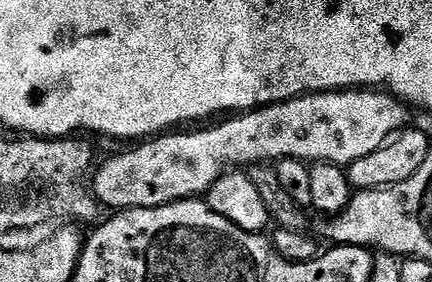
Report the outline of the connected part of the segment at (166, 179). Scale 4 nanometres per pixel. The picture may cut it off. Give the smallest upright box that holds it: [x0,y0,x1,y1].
[92,88,411,210]

